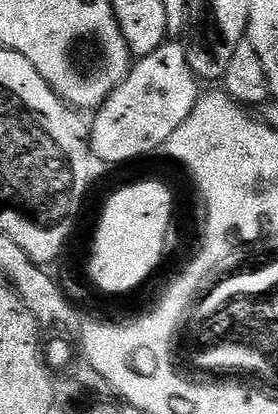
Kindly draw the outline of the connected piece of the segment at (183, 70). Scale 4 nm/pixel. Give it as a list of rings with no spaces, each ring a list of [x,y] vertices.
[[[164,42],[159,48],[153,50],[151,56],[145,56],[136,59],[132,63],[131,70],[128,72],[126,78],[115,87],[113,94],[103,103],[100,108],[94,113],[95,121],[92,119],[89,124],[89,139],[91,142],[91,154],[96,161],[104,160],[107,164],[123,164],[126,160],[135,160],[138,156],[147,156],[150,152],[155,152],[164,147],[168,138],[173,134],[173,130],[177,130],[177,126],[181,126],[181,122],[185,122],[185,118],[189,118],[189,114],[195,108],[201,95],[201,81],[195,75],[195,71],[191,68],[191,63],[187,60],[187,49],[182,43],[179,42]]]

